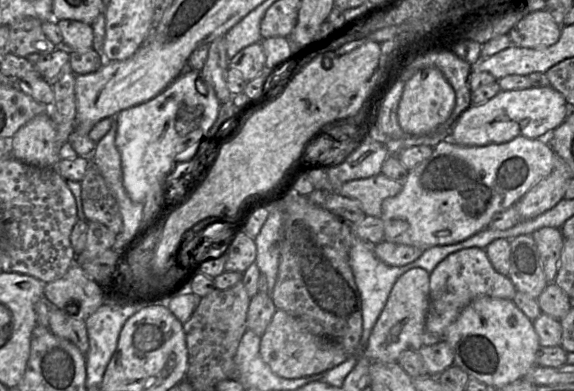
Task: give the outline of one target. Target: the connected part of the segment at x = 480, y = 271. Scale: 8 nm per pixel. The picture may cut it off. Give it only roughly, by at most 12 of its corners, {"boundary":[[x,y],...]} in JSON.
{"boundary":[[461,249],[429,273],[425,330],[441,339],[473,300],[513,300],[485,249]]}

